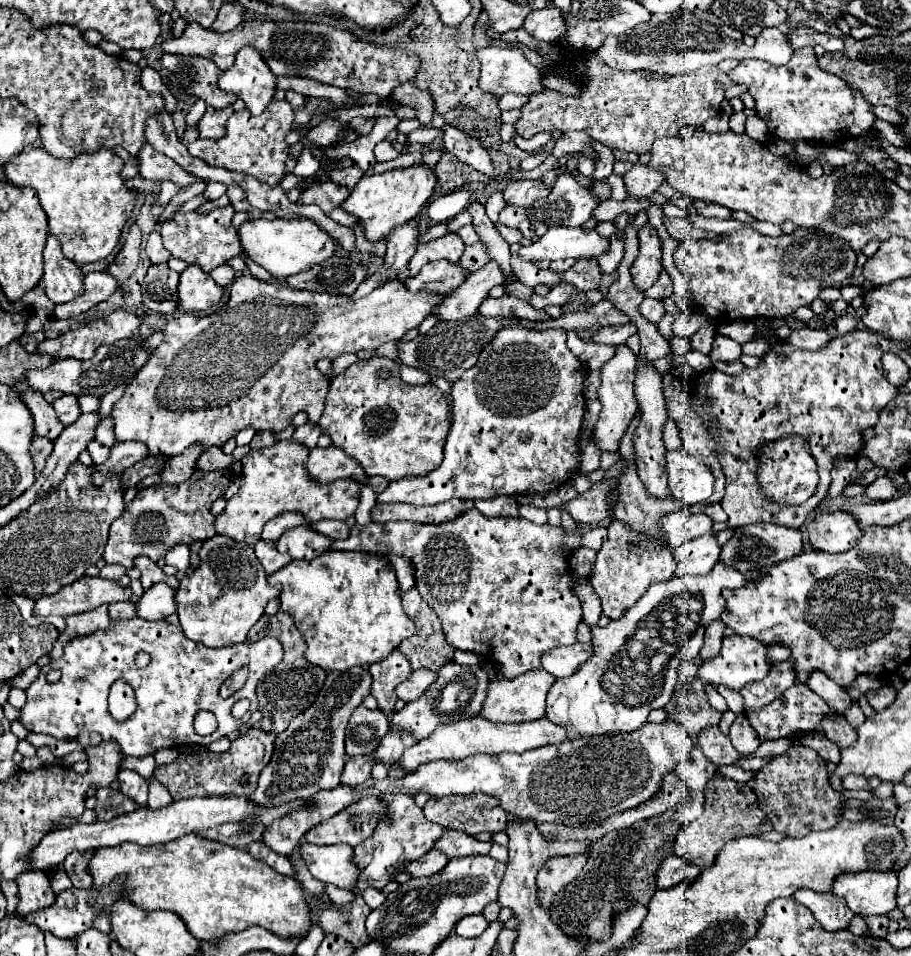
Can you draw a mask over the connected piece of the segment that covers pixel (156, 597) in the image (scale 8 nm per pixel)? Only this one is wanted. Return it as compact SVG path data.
M158 583L144 591L142 599L136 603L138 617L146 621L158 621L172 613L176 613L176 601L174 601L174 589L170 585Z

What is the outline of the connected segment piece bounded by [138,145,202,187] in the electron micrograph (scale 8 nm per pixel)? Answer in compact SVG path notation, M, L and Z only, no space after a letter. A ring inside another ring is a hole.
M144 145L138 153L138 161L140 161L140 175L144 179L152 179L152 181L174 181L180 187L198 183L202 179L194 177L192 173L180 169L180 165L176 165L170 157L164 157L164 153L158 153L152 149L152 145Z

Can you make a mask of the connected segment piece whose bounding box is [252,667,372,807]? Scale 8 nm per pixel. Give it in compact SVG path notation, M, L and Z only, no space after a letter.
M368 667L328 673L320 697L316 697L310 709L296 715L288 729L276 737L272 761L262 769L252 801L272 807L340 785L340 775L344 769L344 731L354 709L364 701L364 697L370 695L370 685L372 675L368 673Z

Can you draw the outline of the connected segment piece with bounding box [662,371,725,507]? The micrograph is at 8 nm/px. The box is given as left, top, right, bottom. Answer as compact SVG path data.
M668 371L668 373L664 373L664 375L662 375L662 385L664 385L664 399L666 399L668 413L670 413L670 417L672 417L672 419L678 423L678 427L680 427L680 437L682 437L682 441L684 441L686 451L688 451L692 457L696 457L698 461L706 463L706 465L710 467L712 474L716 479L713 495L706 503L698 504L705 504L706 507L706 505L710 505L712 503L719 503L725 495L725 476L724 473L722 473L720 463L716 460L716 453L714 453L714 441L710 441L710 435L708 435L706 427L702 425L700 415L692 409L692 403L688 401L690 393L686 393L686 389L684 389L682 381L680 381L678 377L674 377L674 373L670 373L670 371Z

